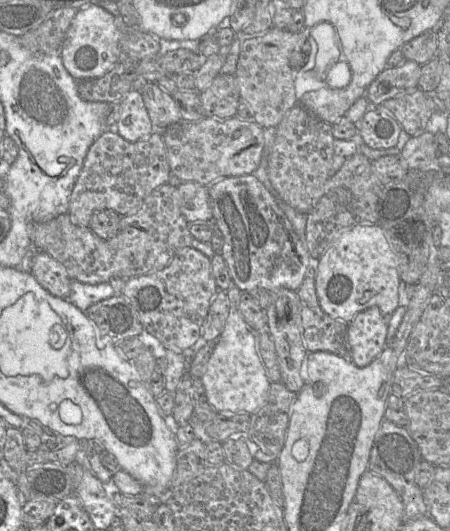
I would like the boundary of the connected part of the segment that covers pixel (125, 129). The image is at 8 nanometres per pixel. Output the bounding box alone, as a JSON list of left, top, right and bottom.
[116,90,153,142]

